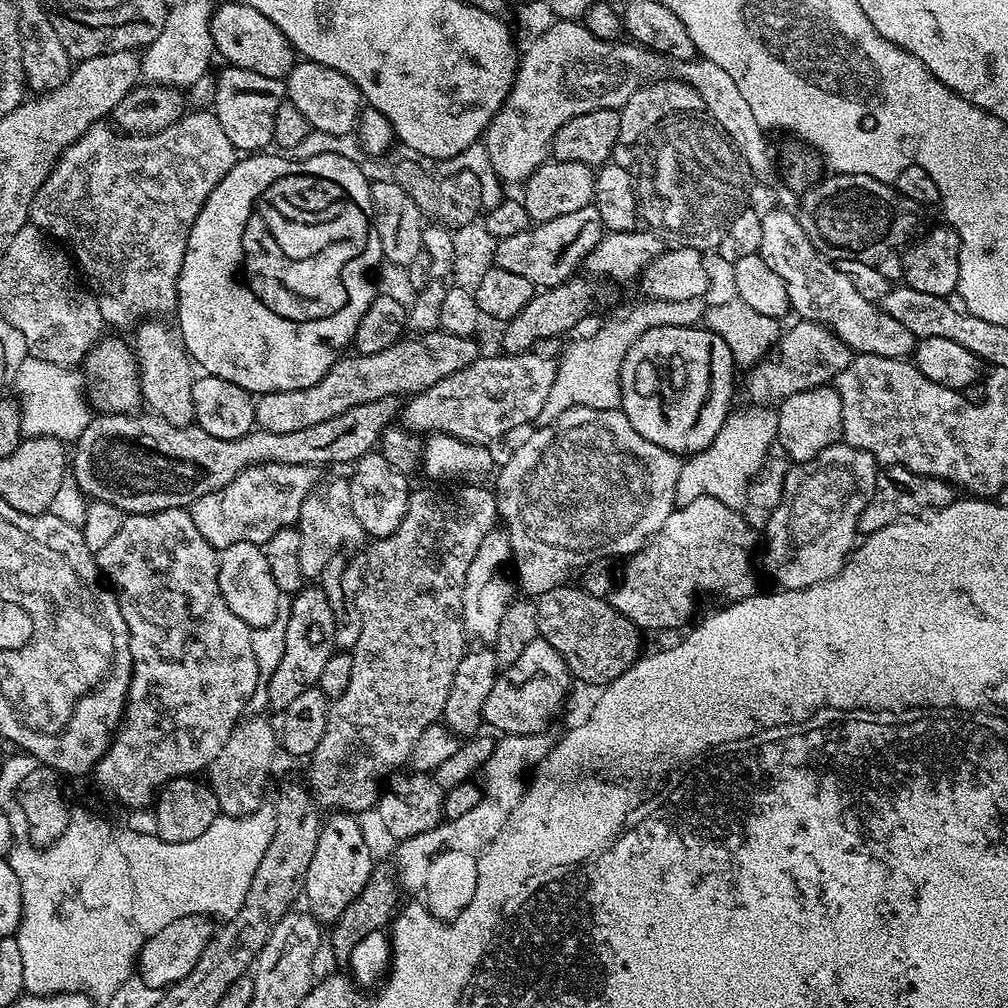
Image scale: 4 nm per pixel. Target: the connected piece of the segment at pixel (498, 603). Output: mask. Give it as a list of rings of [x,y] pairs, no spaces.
[[[491,530],[482,538],[470,566],[466,570],[466,586],[462,590],[464,631],[473,641],[488,646],[493,643],[502,614],[514,599],[514,580],[504,567],[513,559],[508,535],[503,530]]]

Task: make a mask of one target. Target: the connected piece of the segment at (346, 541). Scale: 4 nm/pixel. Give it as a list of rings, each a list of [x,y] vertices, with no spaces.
[[[347,479],[328,480],[325,484],[320,482],[313,487],[312,492],[302,502],[298,531],[302,538],[298,562],[302,562],[302,574],[306,578],[320,575],[323,577],[328,571],[330,558],[344,550],[340,548],[352,548],[355,544],[365,543],[362,526],[358,526],[358,518],[354,518],[354,510],[350,507]]]

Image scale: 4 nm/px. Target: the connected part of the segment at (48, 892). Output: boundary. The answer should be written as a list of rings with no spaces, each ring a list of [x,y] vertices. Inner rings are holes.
[[[259,806],[248,815],[226,816],[219,815],[203,834],[198,838],[190,838],[190,842],[166,842],[155,834],[147,836],[144,832],[138,832],[135,827],[130,829],[115,829],[108,827],[84,808],[77,807],[70,812],[69,823],[66,830],[62,832],[56,841],[45,848],[33,846],[27,827],[21,823],[11,825],[11,847],[6,859],[8,865],[14,870],[15,877],[19,880],[22,890],[22,914],[20,915],[20,926],[14,935],[18,942],[18,950],[22,950],[22,982],[24,992],[33,996],[53,996],[55,992],[78,992],[81,991],[92,998],[97,1005],[107,1005],[112,997],[113,990],[122,981],[133,975],[134,965],[140,955],[140,947],[162,930],[162,926],[170,926],[183,916],[203,916],[205,918],[227,918],[238,914],[242,902],[246,898],[246,890],[250,890],[250,882],[254,878],[254,870],[258,870],[258,862],[262,862],[262,854],[266,854],[266,846],[270,846],[270,838],[274,838],[274,814],[275,807]]]

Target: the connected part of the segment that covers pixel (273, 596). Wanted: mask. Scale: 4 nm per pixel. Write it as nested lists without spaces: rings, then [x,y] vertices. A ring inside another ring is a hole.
[[[234,542],[234,546],[219,549],[218,555],[220,557],[218,586],[222,590],[222,598],[226,598],[226,606],[230,606],[230,610],[234,610],[234,614],[238,614],[238,618],[242,618],[242,622],[246,622],[251,629],[265,628],[277,623],[276,615],[280,612],[279,602],[282,599],[282,593],[274,582],[274,577],[270,574],[270,566],[266,562],[263,547],[250,542]]]

